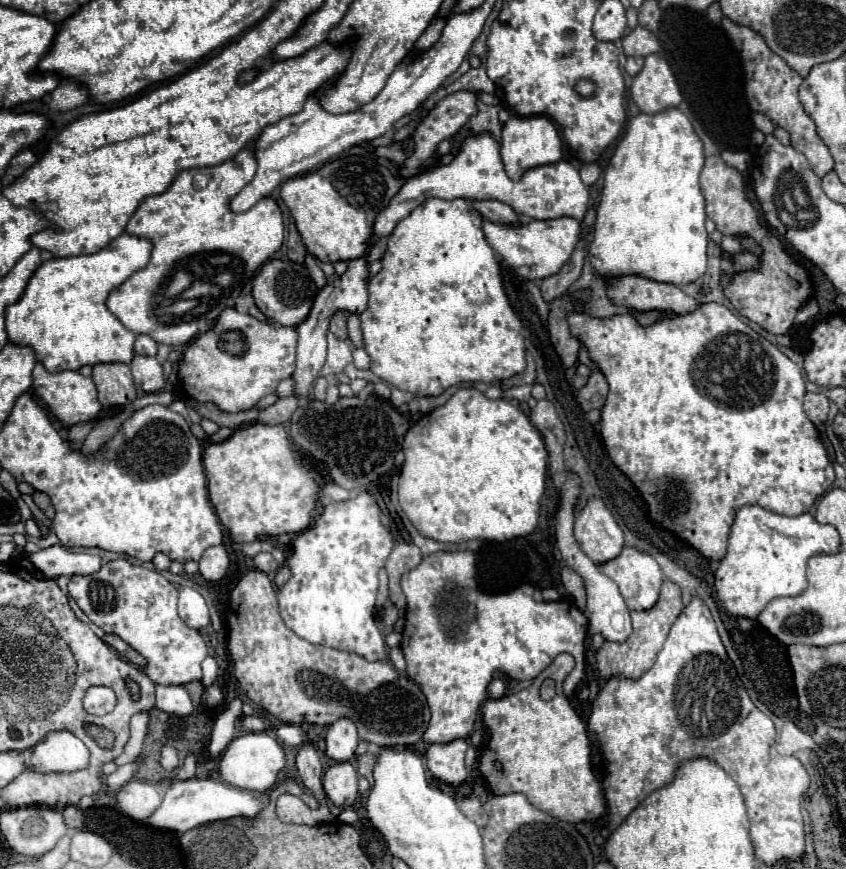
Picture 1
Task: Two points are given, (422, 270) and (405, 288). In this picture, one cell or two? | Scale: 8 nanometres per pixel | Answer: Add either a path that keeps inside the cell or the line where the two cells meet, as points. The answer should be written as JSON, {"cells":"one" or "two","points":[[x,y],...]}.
{"cells":"one","points":[[418,279],[404,286]]}

